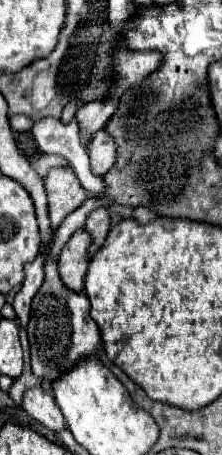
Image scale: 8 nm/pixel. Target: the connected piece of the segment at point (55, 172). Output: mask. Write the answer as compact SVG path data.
M56 167L50 169L46 179L48 193L48 211L52 227L58 227L66 215L70 215L76 207L80 207L90 193L84 191L72 167Z

